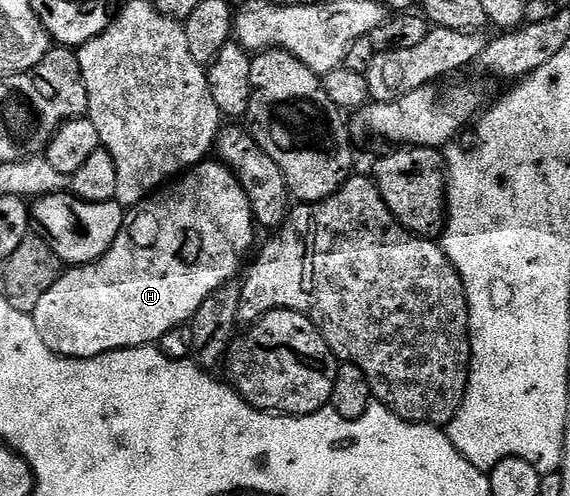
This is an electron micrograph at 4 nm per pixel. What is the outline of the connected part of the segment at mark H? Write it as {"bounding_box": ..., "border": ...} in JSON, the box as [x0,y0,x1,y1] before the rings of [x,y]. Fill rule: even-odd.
{"bounding_box":[30,162,253,360],"border":[[[220,162],[208,163],[197,164],[195,168],[183,173],[175,182],[169,183],[163,190],[149,196],[133,211],[137,212],[133,214],[132,221],[117,234],[113,244],[111,241],[107,245],[106,251],[100,259],[94,260],[92,264],[72,266],[61,271],[60,275],[56,277],[56,281],[50,286],[50,290],[46,290],[46,294],[42,294],[42,298],[38,298],[38,306],[30,315],[32,321],[36,323],[37,330],[40,331],[40,337],[44,339],[46,346],[52,352],[56,352],[60,356],[69,356],[72,360],[85,360],[123,348],[146,348],[155,345],[157,343],[155,334],[152,332],[140,333],[140,328],[165,328],[166,331],[172,332],[179,324],[187,325],[195,311],[202,306],[202,302],[206,301],[206,298],[210,298],[220,288],[236,280],[234,278],[236,271],[240,268],[240,259],[247,254],[248,247],[252,244],[253,216],[248,204],[248,197],[238,185],[232,170]],[[108,328],[120,328],[116,340],[110,341],[109,344]]]}

